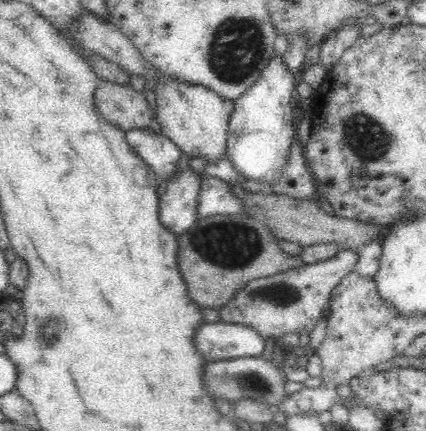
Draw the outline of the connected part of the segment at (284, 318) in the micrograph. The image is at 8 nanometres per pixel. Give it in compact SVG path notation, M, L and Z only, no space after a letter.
M342 249L328 260L250 280L234 292L230 302L217 309L220 321L250 326L262 338L271 337L277 343L287 332L298 335L311 332L320 320L328 318L332 292L342 277L355 270L358 252L358 249Z

